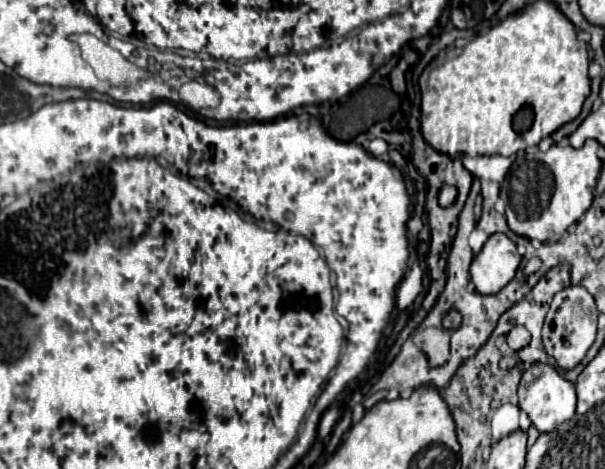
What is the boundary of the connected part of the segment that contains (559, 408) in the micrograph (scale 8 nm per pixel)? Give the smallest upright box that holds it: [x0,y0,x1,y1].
[517,364,577,434]

